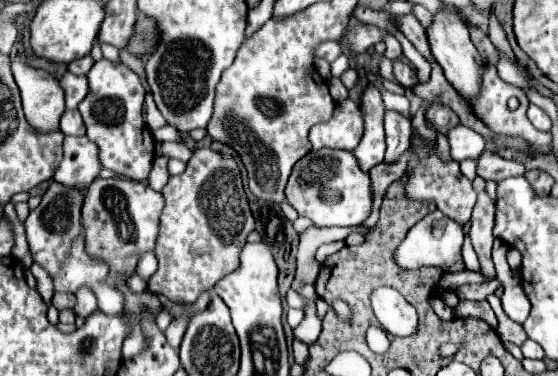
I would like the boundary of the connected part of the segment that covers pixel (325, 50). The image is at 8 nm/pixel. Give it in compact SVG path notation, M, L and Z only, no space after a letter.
M324 42L320 44L320 48L316 48L316 58L324 58L328 62L338 58L340 54L342 54L342 48L336 42Z

